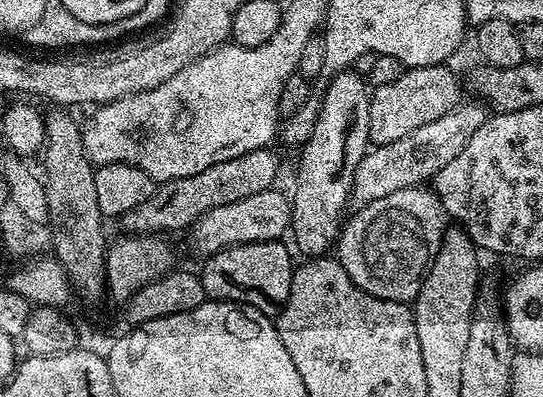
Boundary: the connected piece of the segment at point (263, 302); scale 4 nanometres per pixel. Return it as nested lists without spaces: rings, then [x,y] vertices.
[[[281,239],[256,241],[208,254],[204,258],[205,266],[199,269],[206,298],[236,301],[238,305],[255,307],[260,313],[276,314],[287,303],[287,295],[291,295],[291,279],[295,268],[294,254],[285,243]]]

